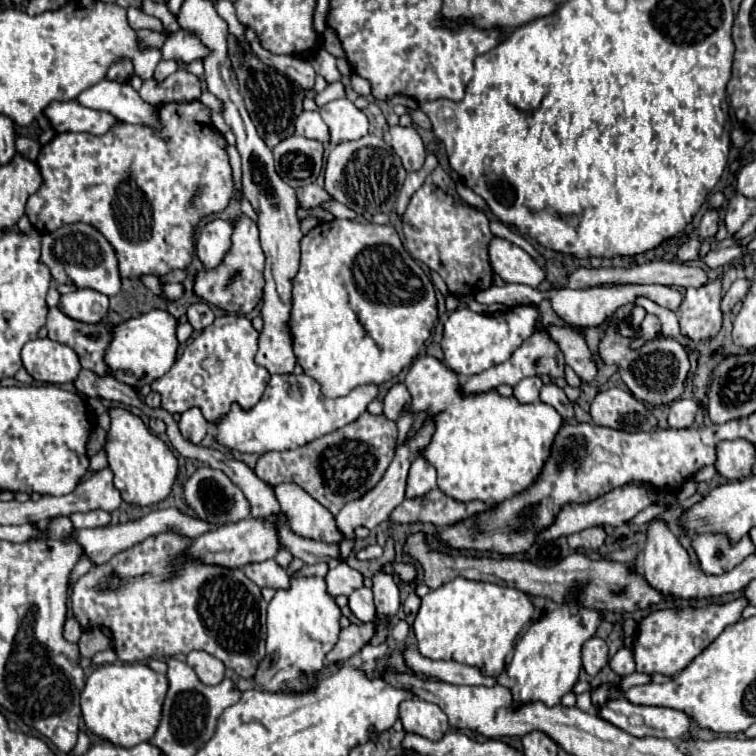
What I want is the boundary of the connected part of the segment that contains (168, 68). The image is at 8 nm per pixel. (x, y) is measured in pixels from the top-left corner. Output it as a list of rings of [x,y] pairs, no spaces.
[[[168,59],[168,61],[160,61],[156,71],[154,71],[154,77],[156,79],[166,79],[168,75],[172,75],[174,71],[178,69],[178,63],[174,59]]]

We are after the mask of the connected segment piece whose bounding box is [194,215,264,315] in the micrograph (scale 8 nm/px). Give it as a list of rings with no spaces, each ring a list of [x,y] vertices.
[[[242,215],[234,225],[230,253],[224,257],[220,267],[212,271],[202,271],[196,277],[194,293],[204,301],[208,301],[210,305],[220,307],[226,313],[246,315],[260,303],[262,289],[264,289],[264,251],[258,239],[258,227],[252,219]]]

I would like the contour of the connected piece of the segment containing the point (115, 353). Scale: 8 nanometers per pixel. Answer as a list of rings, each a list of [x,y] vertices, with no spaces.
[[[152,309],[140,317],[128,319],[112,329],[112,339],[106,349],[104,361],[114,379],[118,379],[120,383],[126,383],[134,391],[138,391],[142,385],[152,383],[154,379],[158,379],[170,371],[170,367],[176,359],[176,349],[178,349],[176,319],[168,311]]]

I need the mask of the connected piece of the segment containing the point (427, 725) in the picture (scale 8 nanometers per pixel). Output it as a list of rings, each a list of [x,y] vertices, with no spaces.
[[[422,699],[402,701],[400,721],[404,723],[404,731],[418,733],[430,741],[440,741],[450,731],[450,723],[444,711],[438,705]]]

